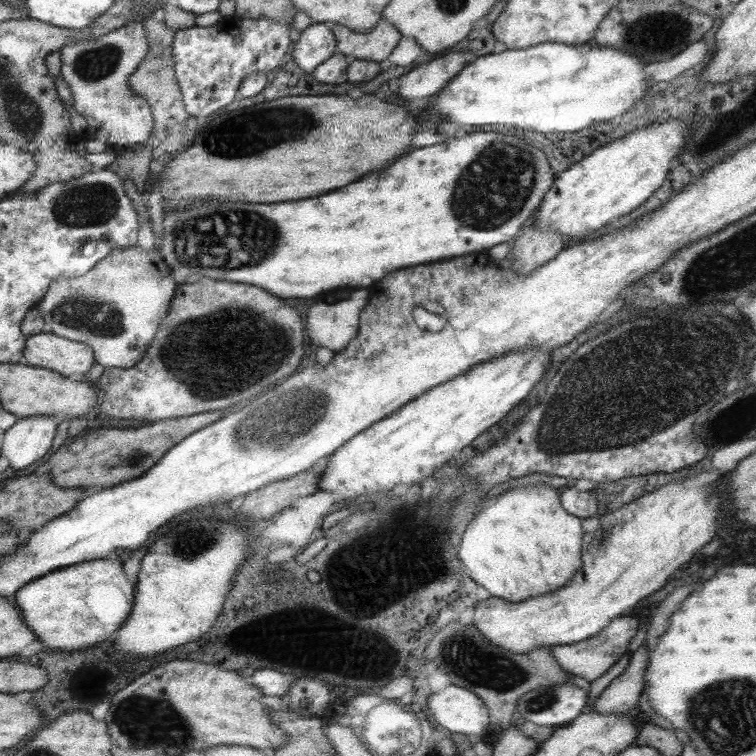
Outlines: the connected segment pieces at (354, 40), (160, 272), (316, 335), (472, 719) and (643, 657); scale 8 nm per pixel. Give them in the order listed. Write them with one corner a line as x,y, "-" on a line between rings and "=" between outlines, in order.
383,19
375,28
364,33
357,33
337,23
330,24
330,27
336,38
337,52
350,60
370,60
378,63
385,60
397,46
400,33
392,23
=
135,246
125,250
113,249
83,276
57,278
48,286
47,292
41,297
35,309
49,332
91,346
95,364
112,369
128,369
144,357
160,325
160,320
170,308
177,285
171,274
173,272
169,270
169,266
165,266
165,260
161,258
161,254
157,254
157,251
145,254
=
344,290
341,292
343,296
333,296
333,298
319,298
319,302
315,302
307,314
305,314
305,332
311,342
318,348
323,346
333,353
344,349
348,342
359,332
359,322
361,312
369,302
369,290
355,290
349,292
=
450,684
429,696
427,708
435,722
449,733
469,734
477,738
490,734
488,707
473,691
=
641,645
630,654
627,667
603,689
602,693
595,699
589,711
597,711
598,713
626,713
630,708
637,704
642,696
645,686
644,674
648,670
648,651
645,646

